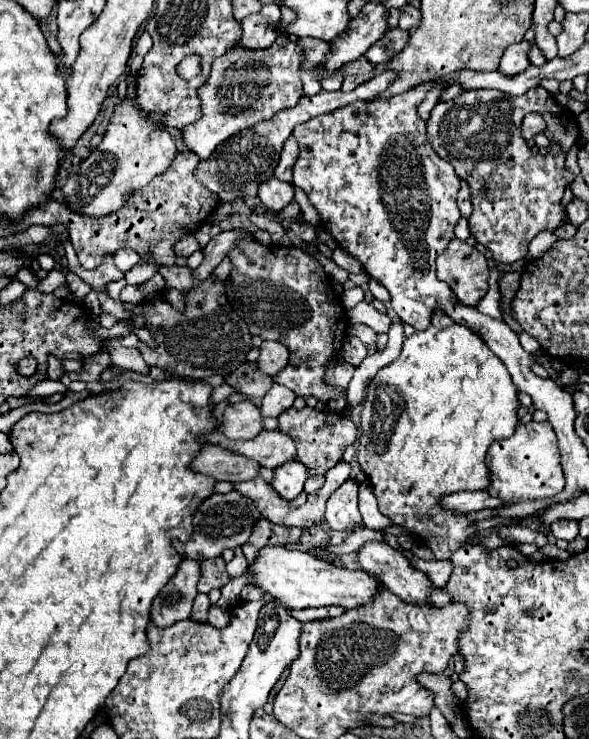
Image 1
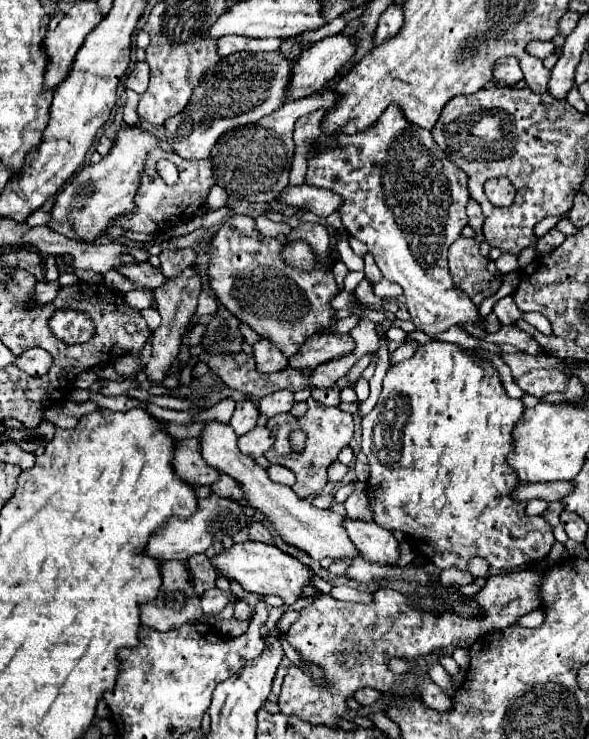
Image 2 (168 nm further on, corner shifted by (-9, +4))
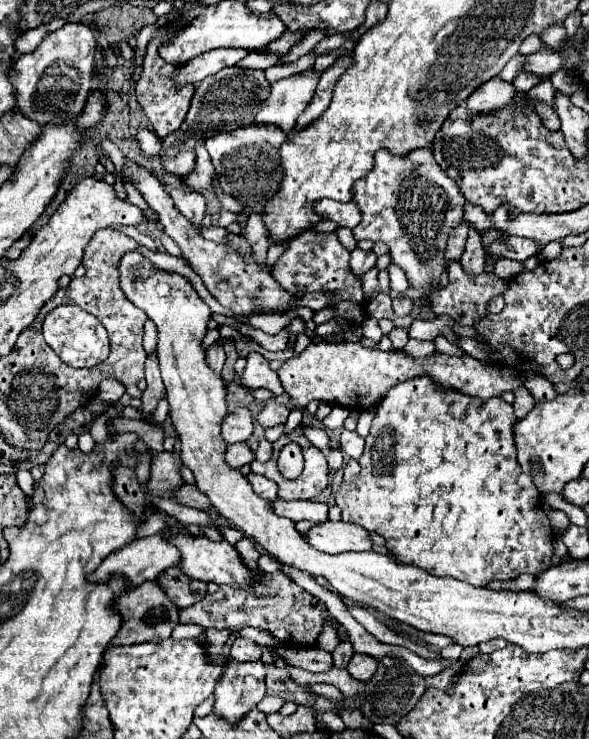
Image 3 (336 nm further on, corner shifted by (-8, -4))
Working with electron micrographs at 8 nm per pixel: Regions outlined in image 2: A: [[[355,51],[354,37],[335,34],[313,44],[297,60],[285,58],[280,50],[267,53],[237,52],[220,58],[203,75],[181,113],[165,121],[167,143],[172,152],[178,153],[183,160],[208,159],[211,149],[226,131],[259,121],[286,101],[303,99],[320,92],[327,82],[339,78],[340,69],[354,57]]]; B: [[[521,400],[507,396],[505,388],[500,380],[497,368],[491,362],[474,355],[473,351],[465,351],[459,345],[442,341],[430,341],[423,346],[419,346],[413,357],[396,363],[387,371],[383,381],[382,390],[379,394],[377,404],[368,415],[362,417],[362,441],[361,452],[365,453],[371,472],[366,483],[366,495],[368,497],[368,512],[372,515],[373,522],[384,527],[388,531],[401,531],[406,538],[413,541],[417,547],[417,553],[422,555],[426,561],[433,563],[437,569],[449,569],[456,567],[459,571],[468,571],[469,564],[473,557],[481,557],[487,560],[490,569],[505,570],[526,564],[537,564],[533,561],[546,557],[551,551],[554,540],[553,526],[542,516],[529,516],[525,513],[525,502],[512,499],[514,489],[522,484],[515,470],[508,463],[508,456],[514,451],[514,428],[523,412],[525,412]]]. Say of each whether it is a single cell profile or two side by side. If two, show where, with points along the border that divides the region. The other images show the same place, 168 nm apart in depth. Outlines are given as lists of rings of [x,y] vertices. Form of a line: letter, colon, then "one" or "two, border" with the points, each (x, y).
A: two, border (294, 60), (290, 69), (290, 78), (284, 91), (286, 100)
B: one

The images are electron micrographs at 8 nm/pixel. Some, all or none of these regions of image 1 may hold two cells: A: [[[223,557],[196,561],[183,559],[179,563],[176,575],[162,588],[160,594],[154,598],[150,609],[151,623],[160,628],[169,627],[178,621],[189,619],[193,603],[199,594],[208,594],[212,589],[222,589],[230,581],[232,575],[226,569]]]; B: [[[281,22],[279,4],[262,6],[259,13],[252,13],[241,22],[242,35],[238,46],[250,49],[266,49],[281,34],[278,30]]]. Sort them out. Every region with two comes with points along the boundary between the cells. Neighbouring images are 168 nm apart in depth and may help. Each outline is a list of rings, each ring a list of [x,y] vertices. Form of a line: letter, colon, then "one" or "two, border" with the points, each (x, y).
A: two, border (199, 561), (201, 574), (196, 585), (199, 593)
B: one

